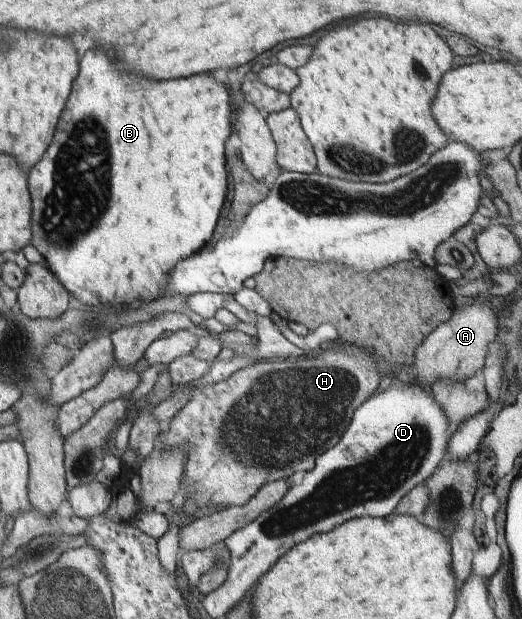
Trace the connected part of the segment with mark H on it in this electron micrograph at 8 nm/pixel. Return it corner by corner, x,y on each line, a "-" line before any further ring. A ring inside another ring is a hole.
334,342
322,348
317,356
308,357
303,355
302,357
257,361
253,366
247,366
242,370
237,370
233,376
227,380
217,382
217,384
213,386
205,385
201,386
201,388
193,388
193,390
191,390
191,400
181,405
182,407
179,409
179,412
174,415
171,424
169,424
169,430
167,430
165,434
161,433
158,435
163,450
173,450
173,448
185,448
185,450
187,450
187,460
185,460
185,470
183,470
182,477
182,482
185,483
185,490
187,490
186,515
193,514
198,506
244,506
255,494
258,494
259,490
265,484
271,484
271,482
281,479
286,480
292,476
297,469
303,471
312,470
316,463
315,459
339,443
342,434
345,433
345,430
349,427
353,419
355,410
376,393
381,381
376,364
377,360
371,355
371,347
368,347
366,350
361,350
361,348
354,343
343,344
342,342

